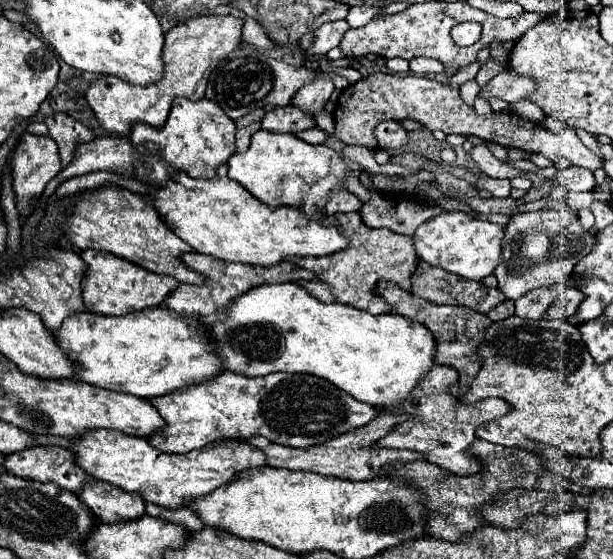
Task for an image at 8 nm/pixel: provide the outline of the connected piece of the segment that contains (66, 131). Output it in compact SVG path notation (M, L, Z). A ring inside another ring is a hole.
M54 113L52 117L46 117L44 123L50 129L50 137L60 147L62 167L66 167L74 159L74 151L80 143L88 143L94 139L94 133L68 113Z

